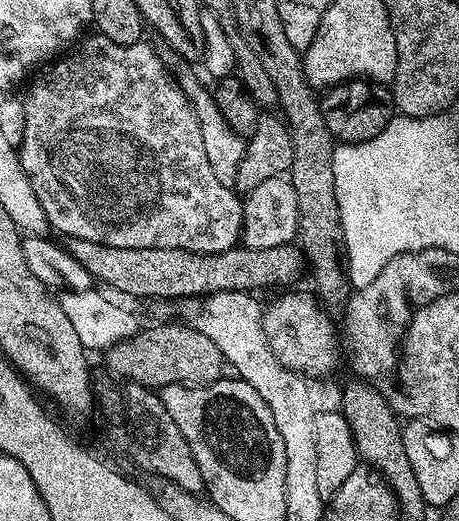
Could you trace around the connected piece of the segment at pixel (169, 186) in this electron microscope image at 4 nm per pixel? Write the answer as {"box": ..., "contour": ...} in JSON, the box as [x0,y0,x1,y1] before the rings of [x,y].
{"box":[18,35,244,253],"contour":[[[99,35],[91,36],[85,36],[75,48],[53,60],[45,68],[49,69],[29,87],[28,98],[24,97],[22,101],[25,129],[18,146],[20,162],[22,171],[26,171],[30,179],[30,187],[34,187],[34,195],[38,195],[38,203],[42,203],[42,211],[49,226],[68,237],[90,239],[90,243],[102,243],[106,247],[162,247],[189,249],[192,253],[221,253],[237,248],[240,231],[244,228],[244,206],[241,198],[229,186],[218,183],[210,168],[210,159],[206,159],[206,147],[202,147],[202,127],[198,127],[198,115],[180,88],[179,80],[168,74],[163,59],[156,54],[154,46],[147,45],[147,40],[141,39],[132,45],[119,45]]]}

